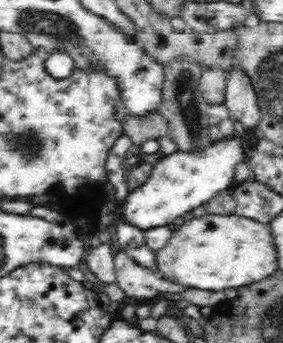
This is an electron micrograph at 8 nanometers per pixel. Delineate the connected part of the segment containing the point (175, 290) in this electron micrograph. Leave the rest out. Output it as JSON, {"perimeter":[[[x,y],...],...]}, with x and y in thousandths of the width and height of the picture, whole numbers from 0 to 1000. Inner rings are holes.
{"perimeter":[[[431,732],[399,743],[399,764],[406,819],[452,866],[530,872],[562,857],[604,857],[622,866],[654,843],[572,813],[544,787],[495,773]]]}

